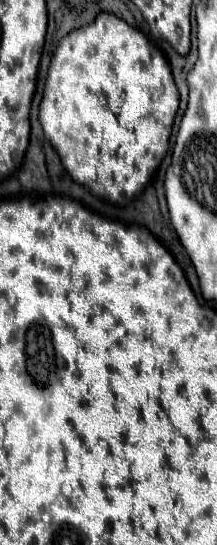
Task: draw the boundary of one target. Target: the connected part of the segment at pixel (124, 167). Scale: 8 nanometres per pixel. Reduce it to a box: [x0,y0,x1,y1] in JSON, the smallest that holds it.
[40,16,178,204]

